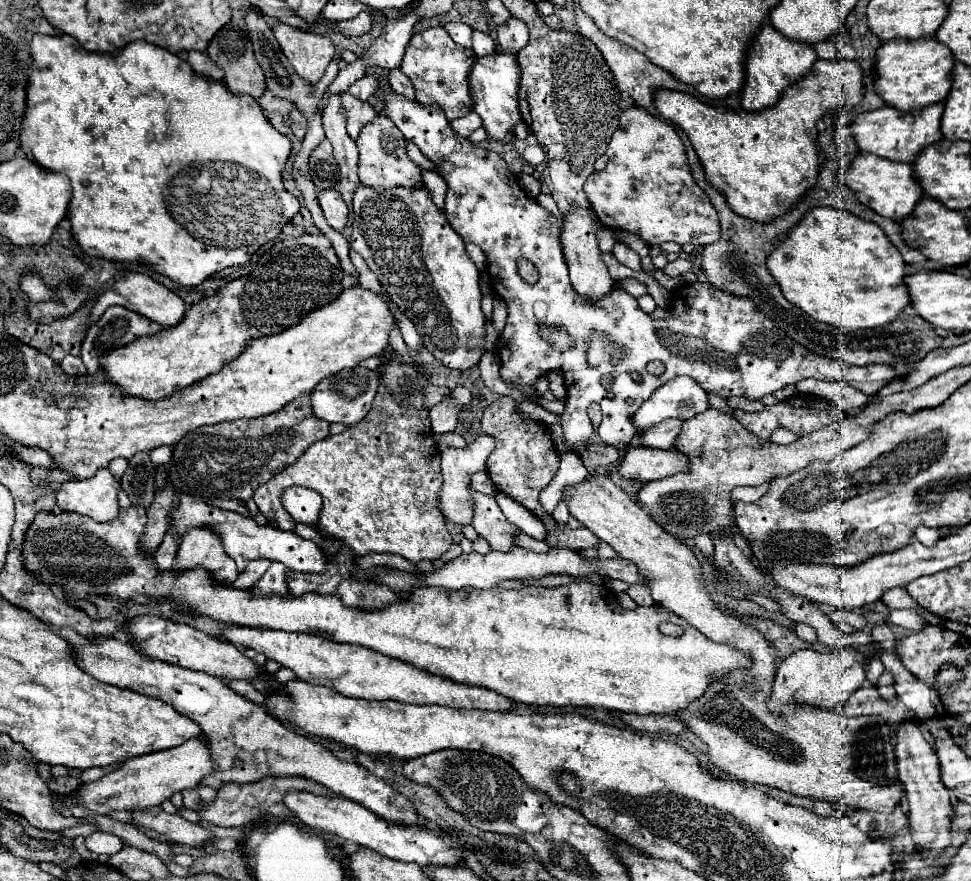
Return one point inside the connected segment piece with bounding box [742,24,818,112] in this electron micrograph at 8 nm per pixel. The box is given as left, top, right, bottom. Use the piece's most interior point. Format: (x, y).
(774, 62)

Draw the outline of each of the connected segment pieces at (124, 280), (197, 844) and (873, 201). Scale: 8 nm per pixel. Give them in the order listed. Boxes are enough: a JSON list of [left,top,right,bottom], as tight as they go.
[[90,272,186,328],[130,806,214,848],[846,154,924,222]]

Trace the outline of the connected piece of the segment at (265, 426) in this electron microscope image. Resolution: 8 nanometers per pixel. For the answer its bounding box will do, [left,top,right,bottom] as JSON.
[168,394,330,500]

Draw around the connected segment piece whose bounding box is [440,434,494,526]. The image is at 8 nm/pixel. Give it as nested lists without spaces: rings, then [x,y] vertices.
[[[480,434],[474,442],[466,444],[464,448],[444,448],[442,450],[442,474],[444,474],[444,486],[440,490],[440,512],[456,526],[472,524],[472,500],[468,498],[468,486],[470,486],[470,474],[486,470],[488,454],[492,452],[492,438],[486,434]]]

